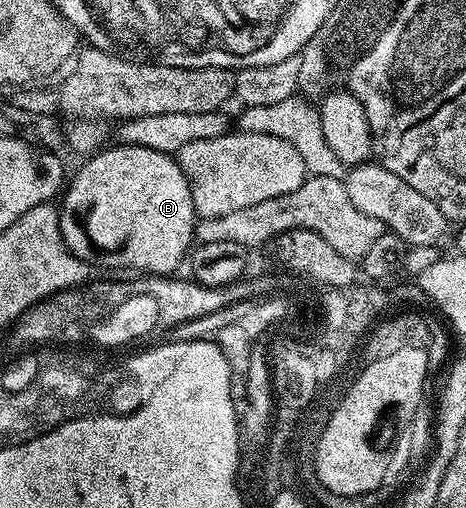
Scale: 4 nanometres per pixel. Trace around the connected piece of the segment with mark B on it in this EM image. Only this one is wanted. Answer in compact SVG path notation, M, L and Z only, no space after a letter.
M115 143L112 149L104 147L84 161L87 162L76 171L72 181L70 178L62 194L63 205L58 206L65 247L92 267L136 269L139 275L174 274L174 269L192 248L197 224L193 195L178 160L170 153L153 151L149 147Z

